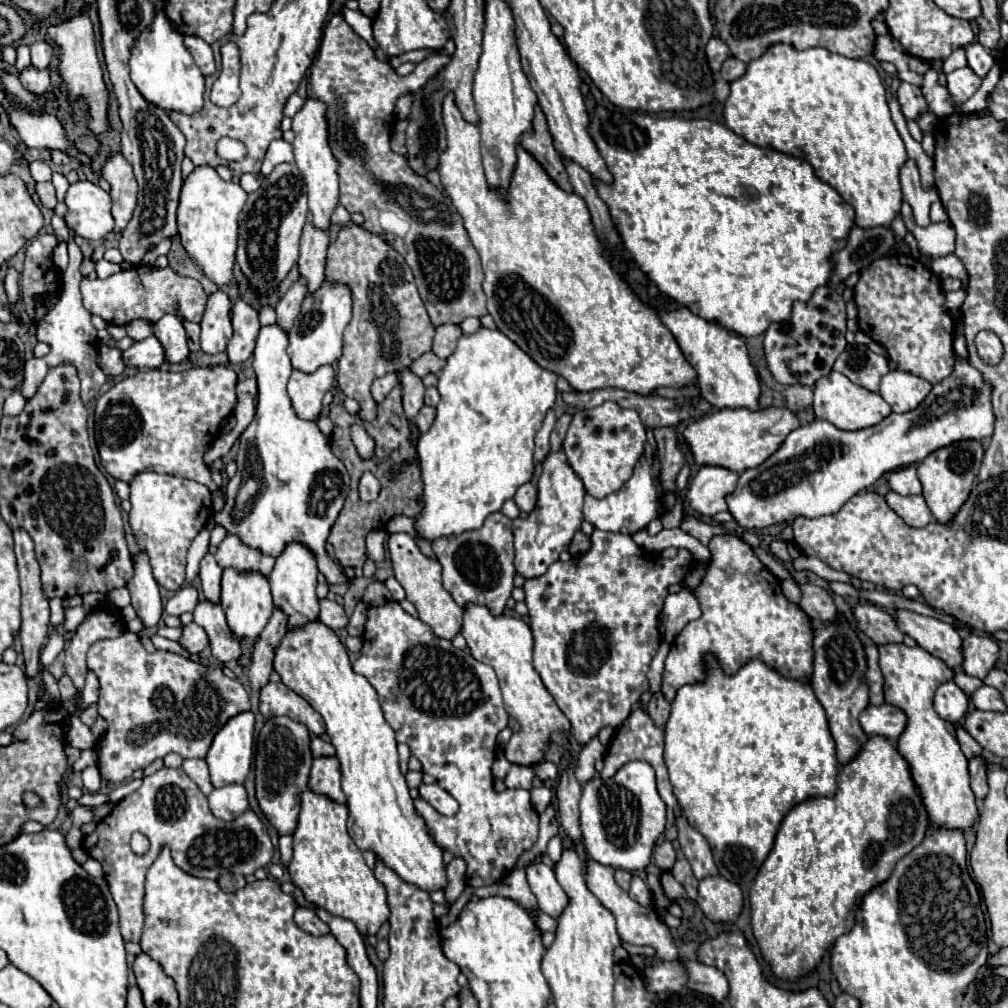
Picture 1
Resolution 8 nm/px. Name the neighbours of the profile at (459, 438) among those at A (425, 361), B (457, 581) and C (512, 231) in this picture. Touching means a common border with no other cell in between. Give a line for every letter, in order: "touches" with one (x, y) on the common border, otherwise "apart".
A: touches (442, 368)
B: touches (468, 530)
C: touches (526, 352)

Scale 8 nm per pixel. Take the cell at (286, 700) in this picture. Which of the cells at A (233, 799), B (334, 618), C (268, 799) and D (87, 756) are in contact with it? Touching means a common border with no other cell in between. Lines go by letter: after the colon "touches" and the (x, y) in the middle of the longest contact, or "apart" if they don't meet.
A: apart
B: apart
C: touches (293, 720)
D: apart

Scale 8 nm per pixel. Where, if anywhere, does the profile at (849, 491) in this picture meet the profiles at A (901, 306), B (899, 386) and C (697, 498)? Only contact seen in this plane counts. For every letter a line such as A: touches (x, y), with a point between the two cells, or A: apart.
A: touches (950, 374)
B: touches (916, 406)
C: touches (730, 494)

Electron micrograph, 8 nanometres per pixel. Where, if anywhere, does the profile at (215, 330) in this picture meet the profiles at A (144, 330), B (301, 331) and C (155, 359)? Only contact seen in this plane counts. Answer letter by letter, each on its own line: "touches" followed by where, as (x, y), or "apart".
A: apart
B: apart
C: apart

